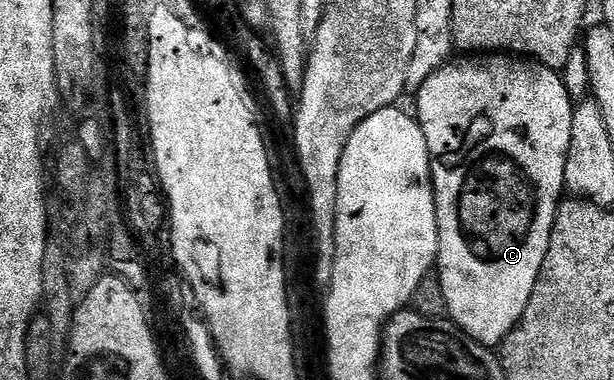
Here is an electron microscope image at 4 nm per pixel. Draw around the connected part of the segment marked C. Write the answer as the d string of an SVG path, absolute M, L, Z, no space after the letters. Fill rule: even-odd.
M482 53L477 57L462 57L459 63L451 61L436 73L432 73L428 81L424 81L422 88L416 92L416 99L416 118L422 127L424 141L428 141L430 154L430 181L434 184L434 204L438 222L436 274L444 289L446 310L462 334L494 349L506 340L510 330L520 321L524 309L528 309L532 289L536 289L536 277L540 277L540 269L548 253L554 218L566 185L566 154L572 141L572 117L576 103L570 98L559 72L548 69L543 63L523 61L509 53Z

